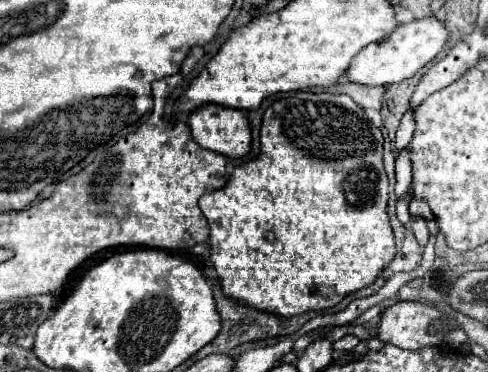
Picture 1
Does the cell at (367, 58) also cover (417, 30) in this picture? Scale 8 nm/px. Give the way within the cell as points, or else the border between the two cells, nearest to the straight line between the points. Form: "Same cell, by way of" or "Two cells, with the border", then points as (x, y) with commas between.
Same cell, by way of (387, 58)

